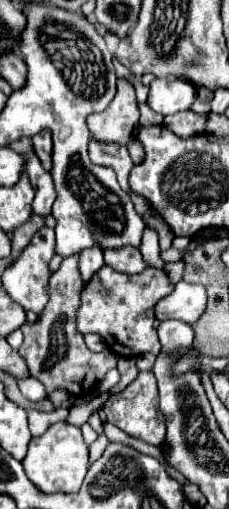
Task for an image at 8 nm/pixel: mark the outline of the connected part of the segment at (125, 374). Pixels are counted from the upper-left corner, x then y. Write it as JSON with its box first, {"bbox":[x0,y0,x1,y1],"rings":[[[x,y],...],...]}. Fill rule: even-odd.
{"bbox":[111,356,139,395],"rings":[[[120,356],[117,363],[117,369],[120,373],[120,381],[111,388],[111,395],[121,392],[126,386],[128,386],[128,384],[136,379],[139,371],[134,363],[136,363],[135,357],[124,358],[124,356]]]}

